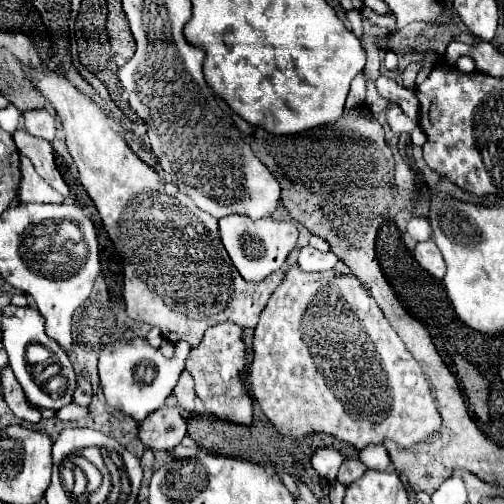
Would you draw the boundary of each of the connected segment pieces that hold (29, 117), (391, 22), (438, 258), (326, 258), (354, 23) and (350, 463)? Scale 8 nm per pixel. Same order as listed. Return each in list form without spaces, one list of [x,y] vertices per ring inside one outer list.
[[[31,110],[23,114],[25,130],[33,136],[53,140],[55,138],[55,118],[47,110]]]
[[[363,8],[363,14],[367,16],[367,19],[369,19],[373,25],[386,28],[390,32],[396,28],[396,18],[394,15],[381,16],[375,12],[371,12],[371,10],[367,10],[367,8]]]
[[[433,240],[427,242],[419,242],[415,246],[415,260],[419,262],[421,268],[425,268],[429,274],[433,274],[435,278],[443,278],[445,276],[445,260],[437,248],[437,244]]]
[[[305,246],[301,248],[297,262],[305,272],[319,272],[319,270],[331,270],[339,262],[339,258],[333,252],[319,252],[311,246]]]
[[[349,10],[349,12],[347,12],[347,20],[349,20],[349,24],[351,24],[351,30],[355,32],[355,36],[363,36],[361,12],[359,12],[359,10]]]
[[[349,458],[349,460],[345,460],[345,462],[341,464],[339,474],[337,474],[337,480],[339,480],[341,484],[349,486],[349,484],[355,482],[357,478],[361,478],[365,472],[367,472],[367,466],[365,466],[363,462],[359,462],[359,460],[355,460],[355,458]]]

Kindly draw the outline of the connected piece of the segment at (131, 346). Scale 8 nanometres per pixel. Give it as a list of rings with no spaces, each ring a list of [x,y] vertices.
[[[145,338],[119,340],[107,344],[99,354],[99,378],[101,378],[101,390],[107,404],[131,416],[137,422],[145,420],[151,412],[161,408],[167,396],[177,386],[177,380],[185,370],[185,361],[192,349],[185,341],[176,343],[174,347],[173,356],[165,358],[161,350],[153,348]]]

